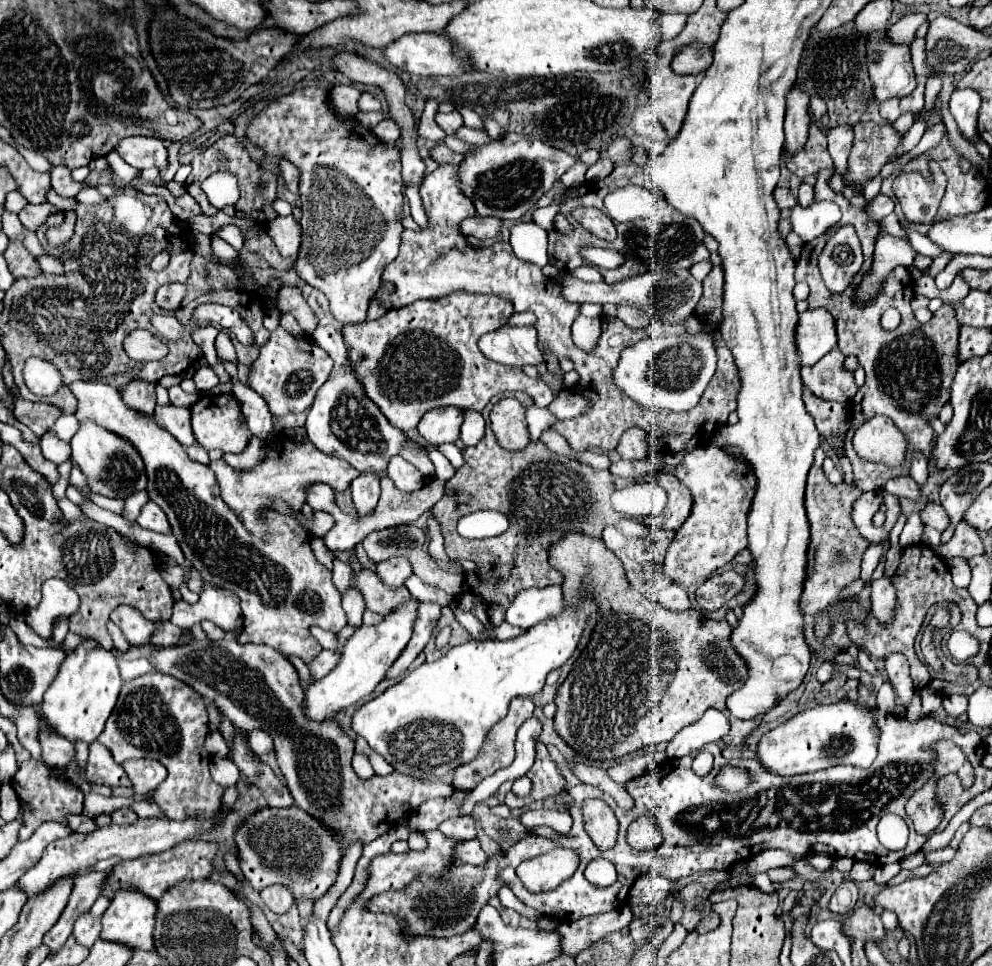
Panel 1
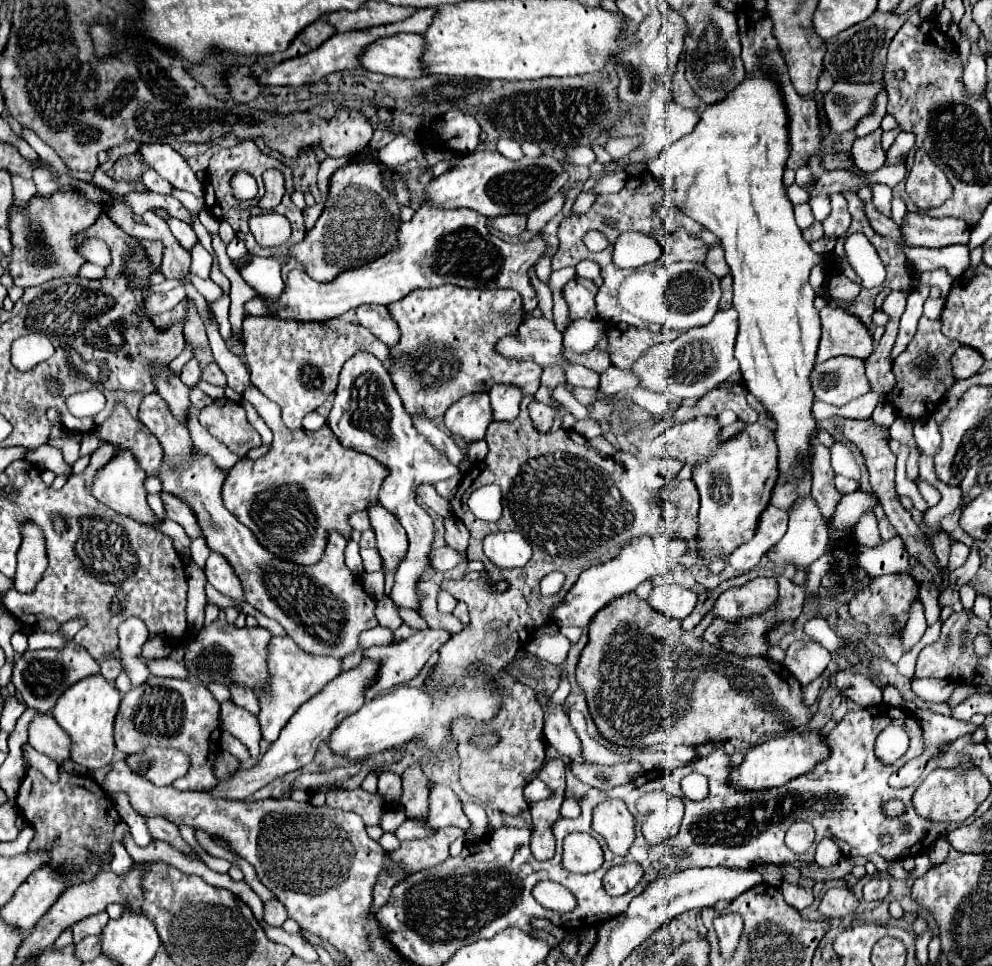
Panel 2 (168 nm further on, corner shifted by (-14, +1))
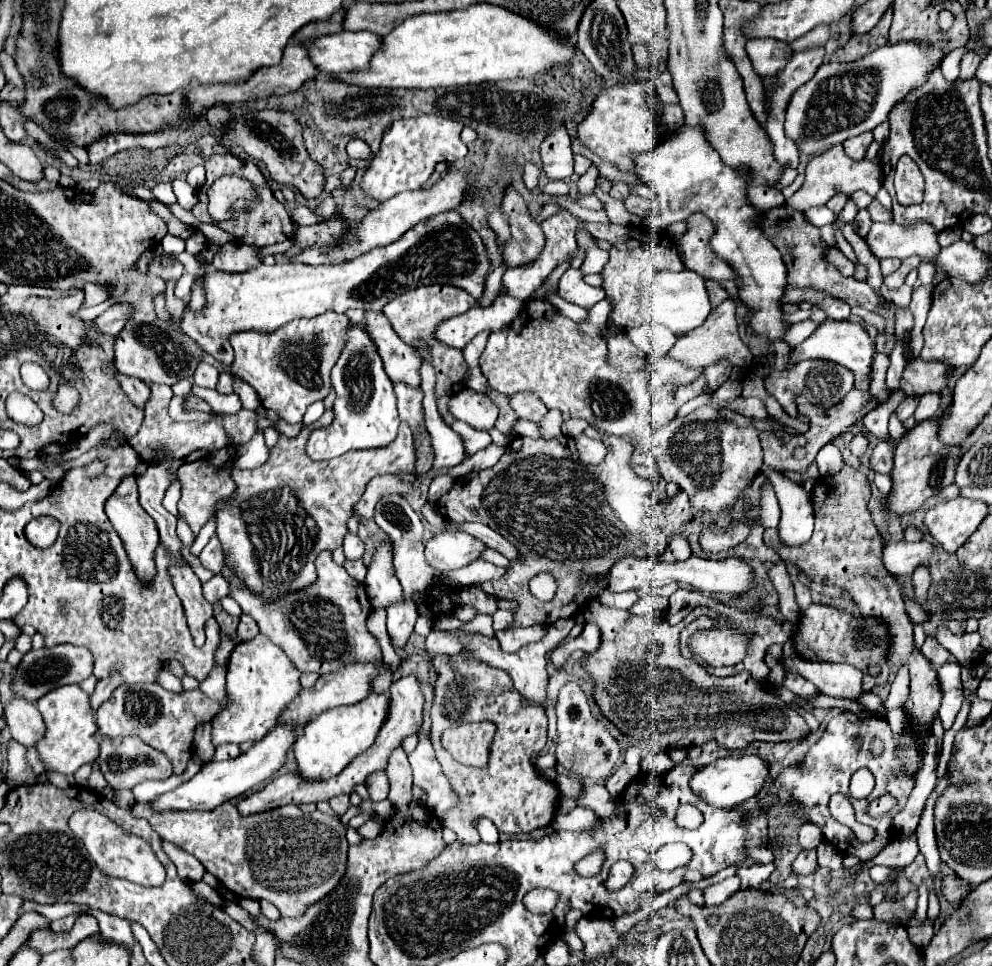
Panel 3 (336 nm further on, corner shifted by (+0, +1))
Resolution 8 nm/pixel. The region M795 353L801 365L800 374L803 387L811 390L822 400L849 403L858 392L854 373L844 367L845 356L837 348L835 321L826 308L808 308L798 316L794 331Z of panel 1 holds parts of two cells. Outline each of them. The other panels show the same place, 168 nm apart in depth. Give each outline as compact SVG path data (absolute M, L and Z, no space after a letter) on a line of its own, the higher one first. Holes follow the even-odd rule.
M808 308L798 316L794 331L795 353L801 366L812 365L837 348L835 321L826 308Z
M839 348L832 349L818 362L801 366L803 387L822 400L849 403L858 392L854 373L844 367L845 356Z

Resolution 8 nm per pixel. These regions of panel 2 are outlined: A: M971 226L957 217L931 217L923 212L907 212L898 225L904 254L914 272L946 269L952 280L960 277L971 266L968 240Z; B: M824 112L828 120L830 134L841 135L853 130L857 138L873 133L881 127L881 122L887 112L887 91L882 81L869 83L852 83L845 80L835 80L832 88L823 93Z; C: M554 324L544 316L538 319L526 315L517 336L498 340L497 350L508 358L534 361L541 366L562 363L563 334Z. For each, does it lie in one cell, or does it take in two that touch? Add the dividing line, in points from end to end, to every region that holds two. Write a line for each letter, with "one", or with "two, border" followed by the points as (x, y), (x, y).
A: two, border (966, 244), (949, 244), (946, 247), (939, 248), (903, 247)
B: two, border (884, 89), (874, 100), (874, 110), (867, 114), (853, 130)
C: one

